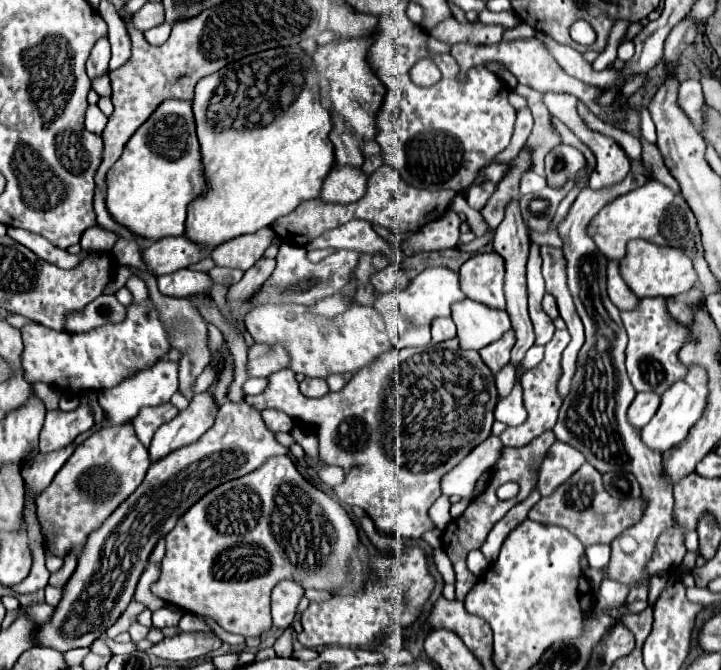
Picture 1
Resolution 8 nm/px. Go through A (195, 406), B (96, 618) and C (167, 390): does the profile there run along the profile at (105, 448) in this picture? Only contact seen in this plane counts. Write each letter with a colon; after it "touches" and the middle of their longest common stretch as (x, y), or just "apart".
A: touches (148, 454)
B: touches (114, 510)
C: touches (116, 424)

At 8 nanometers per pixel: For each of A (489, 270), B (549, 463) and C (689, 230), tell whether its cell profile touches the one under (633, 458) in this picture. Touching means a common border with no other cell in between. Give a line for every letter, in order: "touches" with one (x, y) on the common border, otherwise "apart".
A: apart
B: touches (573, 448)
C: touches (595, 216)

